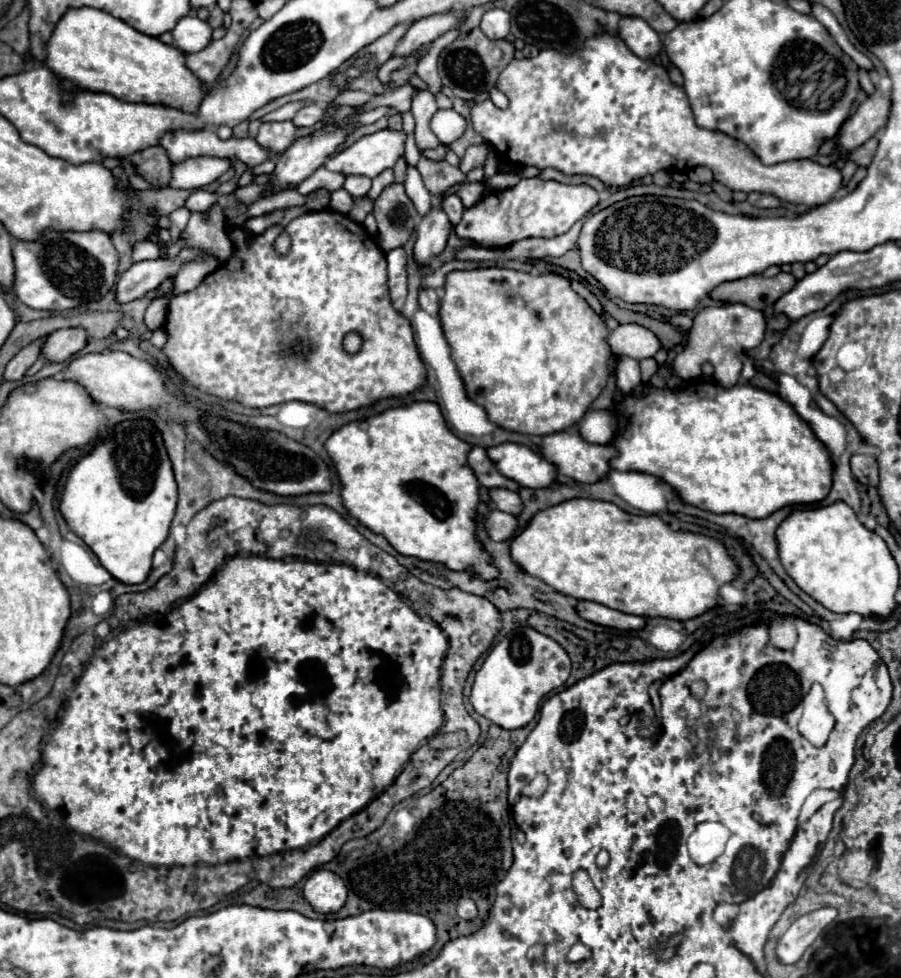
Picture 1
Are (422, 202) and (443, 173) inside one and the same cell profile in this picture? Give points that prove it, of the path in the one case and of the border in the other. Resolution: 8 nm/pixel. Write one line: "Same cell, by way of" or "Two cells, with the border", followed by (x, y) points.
Two cells, with the border (416, 167), (419, 171), (419, 174), (421, 175), (421, 178), (423, 179), (425, 188), (427, 188), (427, 190), (432, 194), (432, 197), (434, 199)

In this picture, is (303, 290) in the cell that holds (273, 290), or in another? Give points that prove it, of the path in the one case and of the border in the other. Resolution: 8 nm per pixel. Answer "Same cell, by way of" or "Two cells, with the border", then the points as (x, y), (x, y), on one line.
Same cell, by way of (288, 291)

